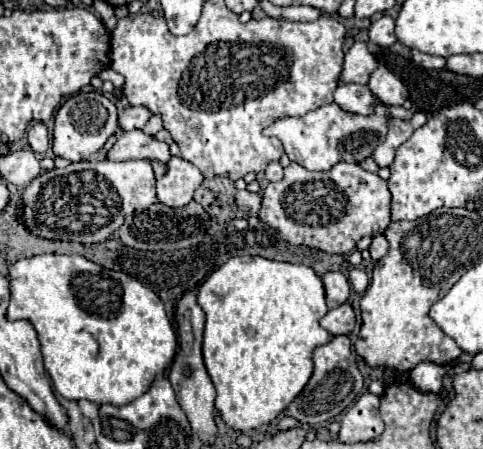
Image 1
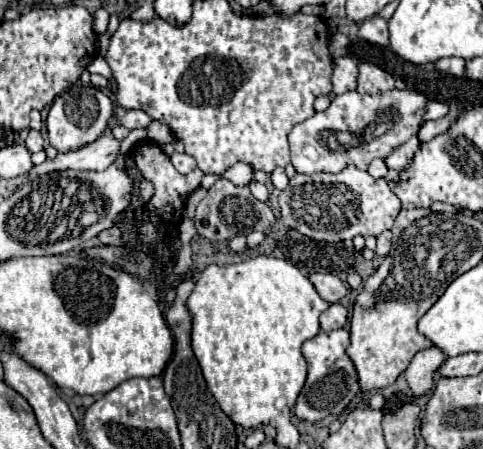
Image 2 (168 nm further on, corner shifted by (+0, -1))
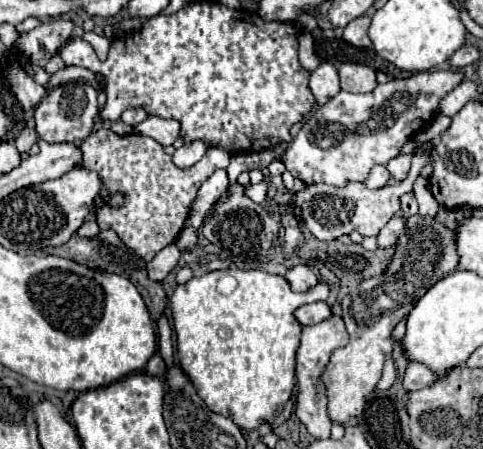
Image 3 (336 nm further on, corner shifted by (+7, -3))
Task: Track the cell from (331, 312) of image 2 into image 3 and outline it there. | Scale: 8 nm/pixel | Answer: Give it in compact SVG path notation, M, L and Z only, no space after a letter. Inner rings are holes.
M317 301L317 303L309 303L309 305L299 307L293 315L301 325L315 325L315 323L321 323L331 317L331 307L323 301Z

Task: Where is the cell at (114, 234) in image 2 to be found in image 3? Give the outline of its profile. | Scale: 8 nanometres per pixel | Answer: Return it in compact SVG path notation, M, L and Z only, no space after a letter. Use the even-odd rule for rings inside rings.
M95 217L85 219L85 223L77 229L77 235L79 235L79 237L93 237L93 235L97 235L97 233L99 233L99 227L97 227L97 223L95 223Z

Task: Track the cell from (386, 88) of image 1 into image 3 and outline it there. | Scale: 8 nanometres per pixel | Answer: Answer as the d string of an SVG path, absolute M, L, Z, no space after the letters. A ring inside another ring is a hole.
M341 63L341 65L337 65L337 73L339 73L341 89L349 91L349 93L369 93L377 85L375 71L367 65Z

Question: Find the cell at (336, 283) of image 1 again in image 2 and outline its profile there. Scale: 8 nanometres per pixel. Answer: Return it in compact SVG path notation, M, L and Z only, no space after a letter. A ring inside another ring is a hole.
M312 273L310 281L316 287L316 291L320 293L320 297L328 303L338 303L348 293L348 289L340 281L340 277L336 277L332 273Z

